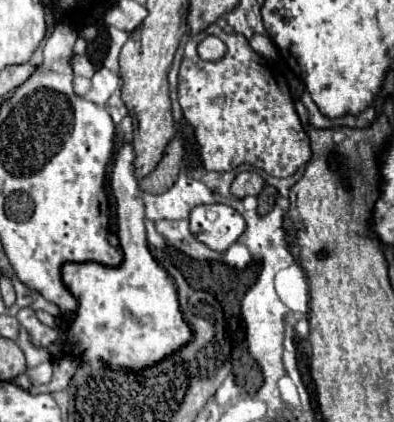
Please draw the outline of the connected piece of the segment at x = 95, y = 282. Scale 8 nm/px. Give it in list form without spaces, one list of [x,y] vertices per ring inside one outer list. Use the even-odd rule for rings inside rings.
[[[132,145],[118,149],[110,177],[110,185],[118,203],[116,225],[120,247],[124,251],[122,265],[106,267],[98,263],[66,263],[62,267],[62,279],[66,281],[70,293],[78,299],[76,315],[66,329],[46,327],[42,321],[38,321],[30,307],[20,309],[16,315],[20,325],[30,333],[32,345],[46,349],[50,357],[54,357],[54,363],[72,353],[82,357],[78,361],[86,365],[100,359],[104,365],[114,369],[142,371],[154,363],[160,363],[166,359],[166,355],[182,349],[192,339],[190,325],[184,321],[178,305],[174,279],[154,261],[148,249],[144,201],[140,197],[138,181],[132,173],[132,159]]]

